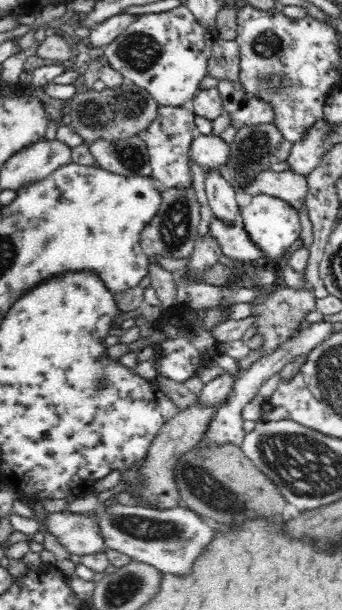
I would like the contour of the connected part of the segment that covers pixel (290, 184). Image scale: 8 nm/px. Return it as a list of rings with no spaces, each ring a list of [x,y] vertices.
[[[292,169],[282,172],[268,170],[268,172],[262,172],[252,182],[252,186],[242,191],[253,196],[258,194],[274,196],[287,202],[299,213],[307,208],[306,200],[308,200],[310,187],[308,187],[308,177],[302,173]]]

